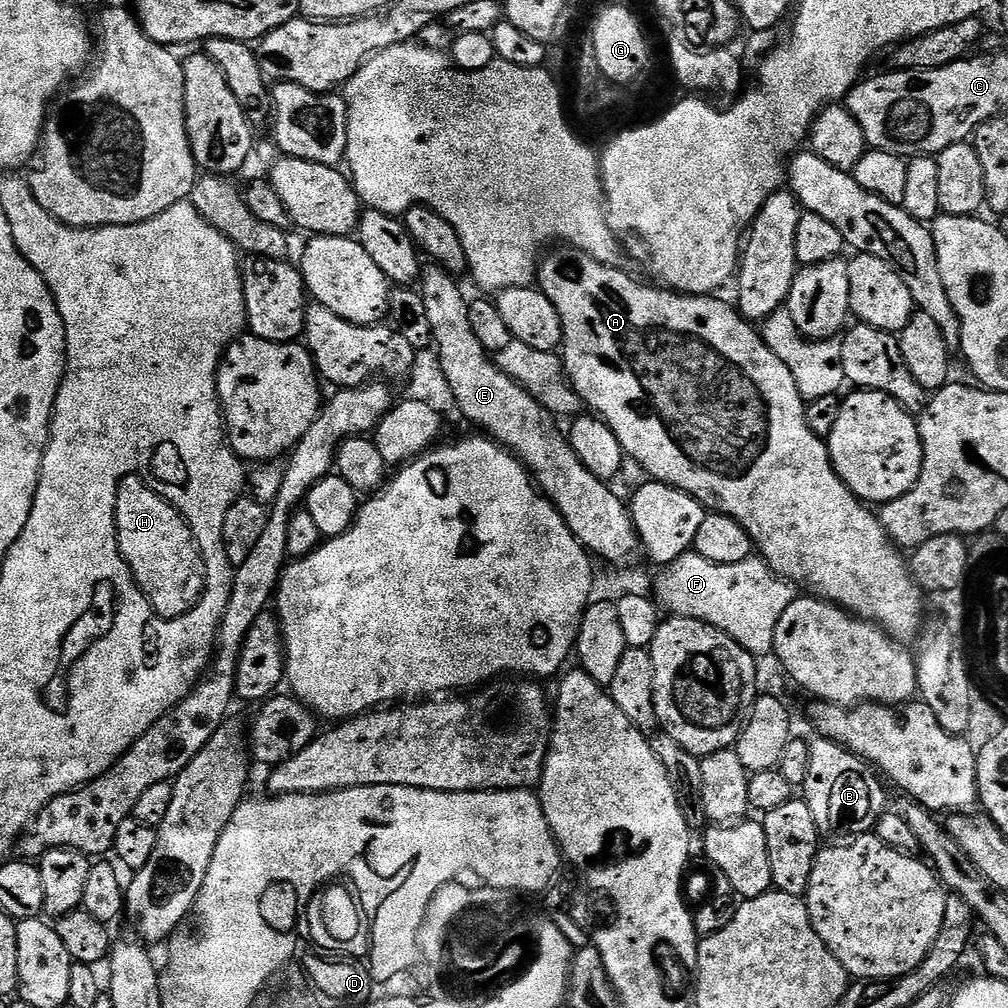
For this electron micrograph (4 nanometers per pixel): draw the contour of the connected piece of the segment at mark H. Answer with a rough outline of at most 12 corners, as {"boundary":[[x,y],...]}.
{"boundary":[[129,476],[116,541],[153,606],[176,620],[206,591],[208,563],[183,514]]}

